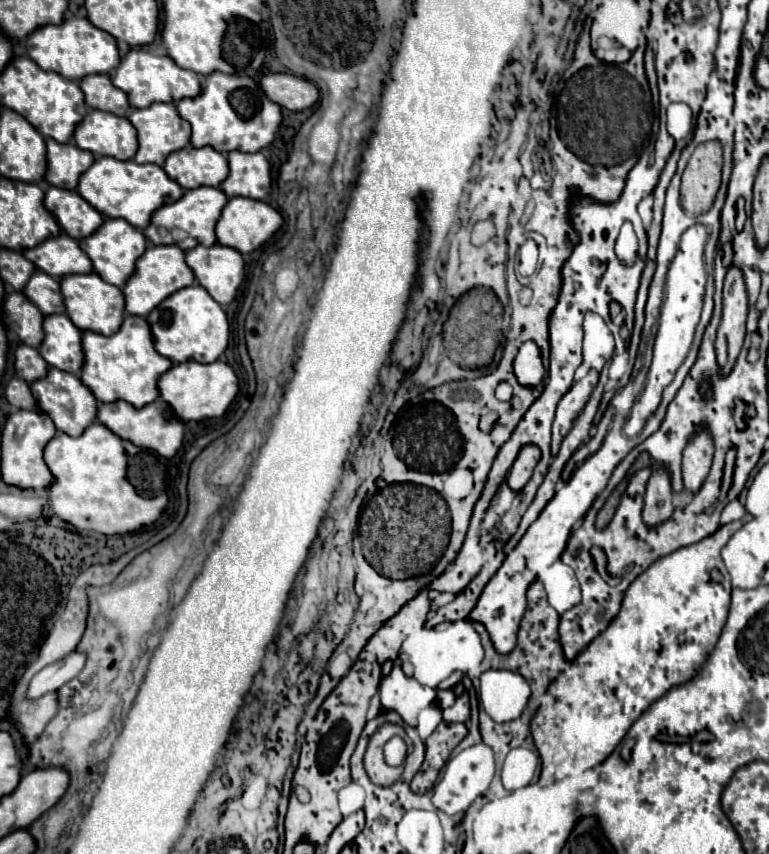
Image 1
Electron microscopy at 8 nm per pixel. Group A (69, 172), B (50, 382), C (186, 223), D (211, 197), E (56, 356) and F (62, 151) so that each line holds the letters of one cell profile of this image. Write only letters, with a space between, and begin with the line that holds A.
A F
B
C D
E

